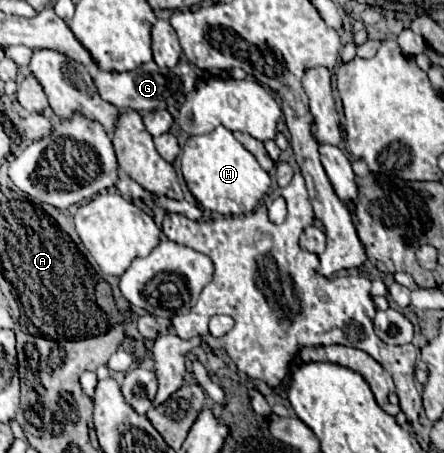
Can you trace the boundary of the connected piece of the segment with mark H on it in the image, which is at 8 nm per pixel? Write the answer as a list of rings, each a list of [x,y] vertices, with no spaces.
[[[224,126],[186,140],[182,150],[182,176],[198,204],[204,210],[222,216],[240,216],[254,210],[270,188],[268,172],[262,170],[258,160]]]

